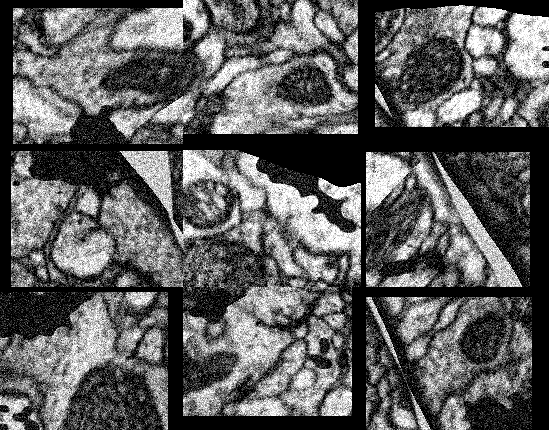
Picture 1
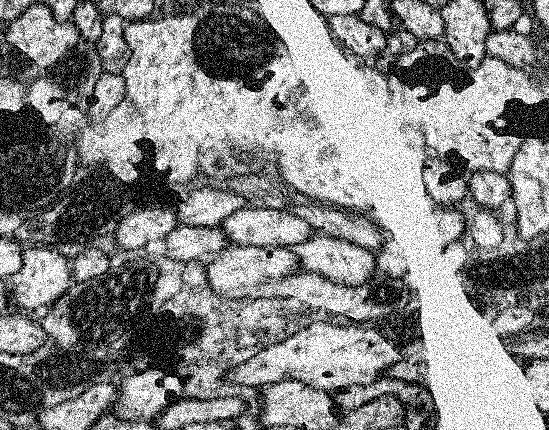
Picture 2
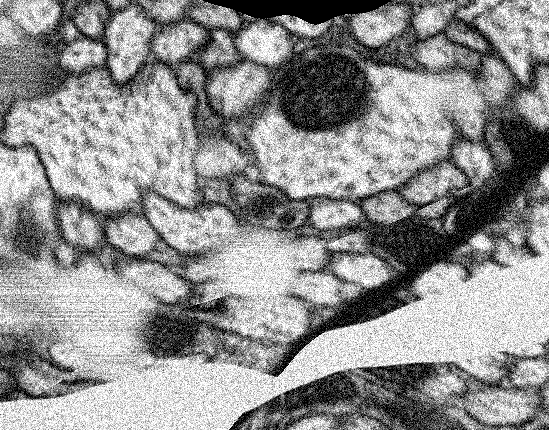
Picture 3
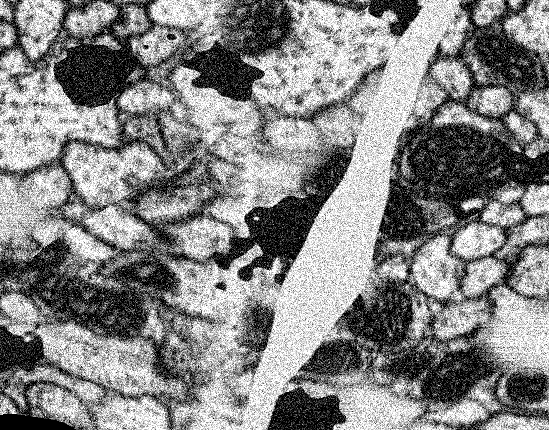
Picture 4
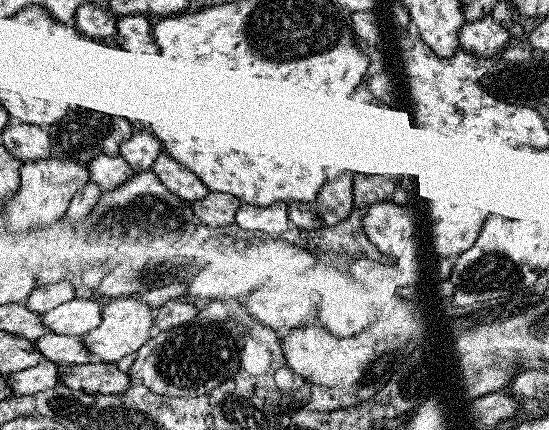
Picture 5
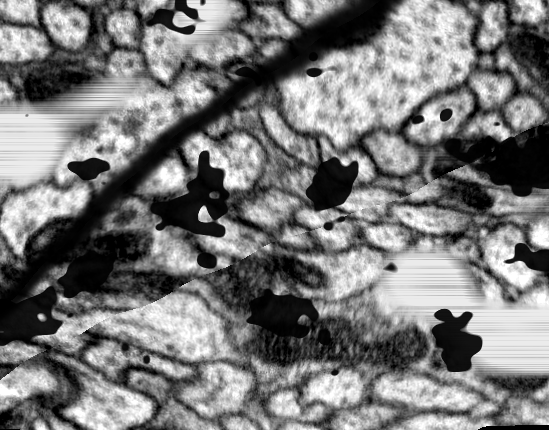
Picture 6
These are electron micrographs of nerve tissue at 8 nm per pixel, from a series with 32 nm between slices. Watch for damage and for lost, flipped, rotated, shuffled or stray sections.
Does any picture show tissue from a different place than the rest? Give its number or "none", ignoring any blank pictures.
1

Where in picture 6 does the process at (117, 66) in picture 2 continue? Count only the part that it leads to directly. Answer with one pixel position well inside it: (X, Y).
(495, 23)

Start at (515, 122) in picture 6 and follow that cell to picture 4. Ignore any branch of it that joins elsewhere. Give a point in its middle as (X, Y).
(491, 103)

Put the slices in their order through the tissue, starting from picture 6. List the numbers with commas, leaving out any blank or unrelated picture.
6, 5, 4, 3, 2

